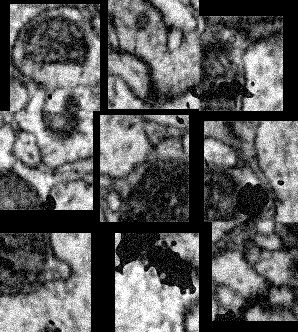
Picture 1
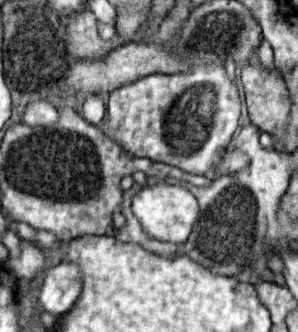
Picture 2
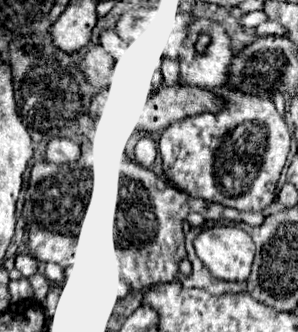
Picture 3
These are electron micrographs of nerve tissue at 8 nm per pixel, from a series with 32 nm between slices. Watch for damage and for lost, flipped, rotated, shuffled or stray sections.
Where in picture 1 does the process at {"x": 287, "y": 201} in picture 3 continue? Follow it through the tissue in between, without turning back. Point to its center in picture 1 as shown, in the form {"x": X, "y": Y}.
{"x": 24, "y": 149}

